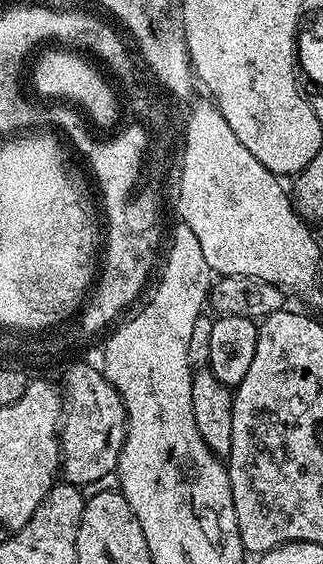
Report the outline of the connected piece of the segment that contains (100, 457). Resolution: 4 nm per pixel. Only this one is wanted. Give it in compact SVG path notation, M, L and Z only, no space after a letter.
M76 362L63 371L62 378L62 425L60 428L60 461L62 478L65 483L77 488L85 488L91 482L100 482L108 473L115 471L120 464L120 453L128 431L128 413L122 396L110 384L99 365L91 366L88 362Z

